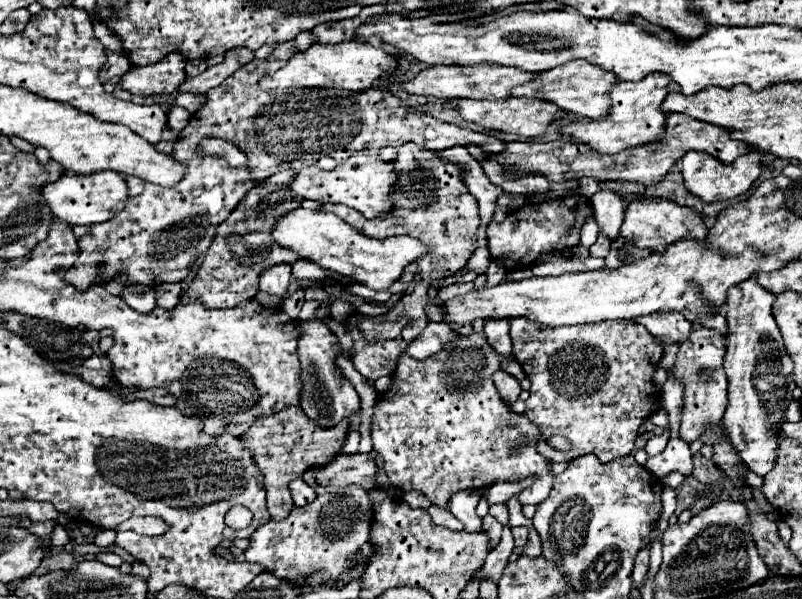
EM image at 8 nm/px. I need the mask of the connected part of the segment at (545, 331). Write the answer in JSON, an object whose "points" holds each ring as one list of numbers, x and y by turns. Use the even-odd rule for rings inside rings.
{"points":[[517,318,509,320,509,326,515,358,531,380,530,396,525,401,525,414,541,430,543,438,539,440,537,450,551,462,565,462,583,454,595,454,605,464,613,458,631,454,641,420,661,408,661,390,651,382,653,372,659,368,663,356,663,346,657,342,657,338,653,338,643,324,633,320,609,320,597,324,549,328,545,324],[549,436,567,438,571,448,567,452,551,448,545,444,545,438]]}

